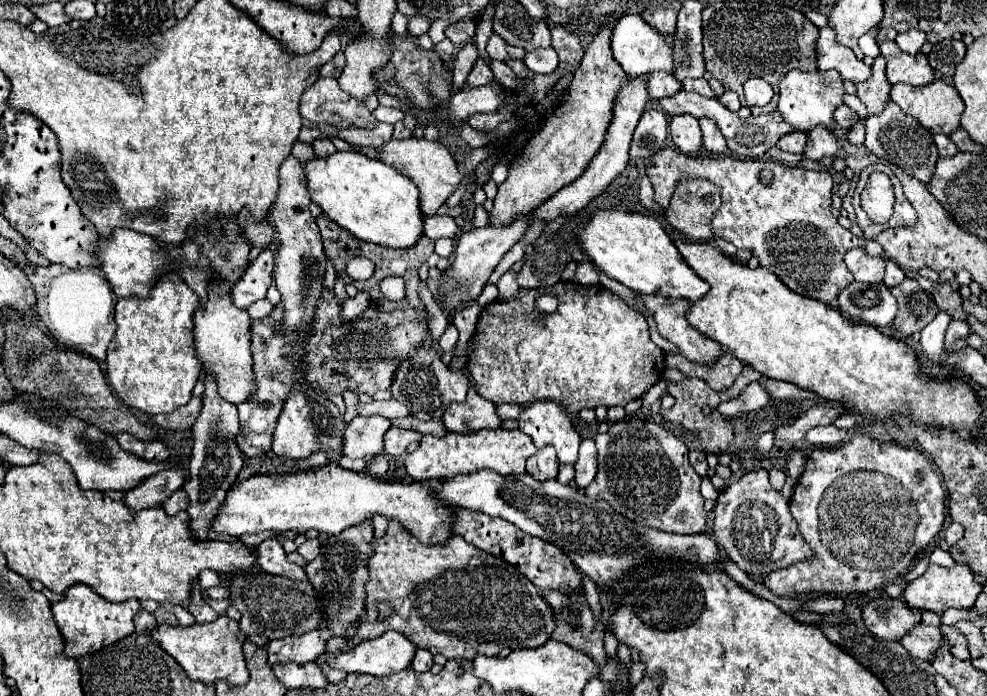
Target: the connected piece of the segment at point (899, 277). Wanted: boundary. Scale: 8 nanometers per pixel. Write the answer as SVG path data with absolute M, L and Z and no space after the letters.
M886 260L886 276L884 276L884 284L888 288L898 286L902 280L906 278L906 274L902 272L902 268L894 262L894 260Z

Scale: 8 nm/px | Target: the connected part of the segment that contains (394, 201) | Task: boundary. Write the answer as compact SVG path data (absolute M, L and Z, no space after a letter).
M348 150L302 162L302 166L312 202L356 238L390 248L410 248L422 236L424 216L418 206L418 188L382 160Z

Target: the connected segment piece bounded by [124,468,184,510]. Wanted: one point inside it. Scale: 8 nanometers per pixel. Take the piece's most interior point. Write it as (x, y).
(152, 492)

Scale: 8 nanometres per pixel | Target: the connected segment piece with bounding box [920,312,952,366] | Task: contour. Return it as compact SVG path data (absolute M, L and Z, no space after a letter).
M938 312L936 318L920 332L922 334L922 338L920 338L922 356L932 366L938 366L940 354L944 352L944 332L946 332L946 326L948 326L950 320L952 318L950 318L948 312Z

